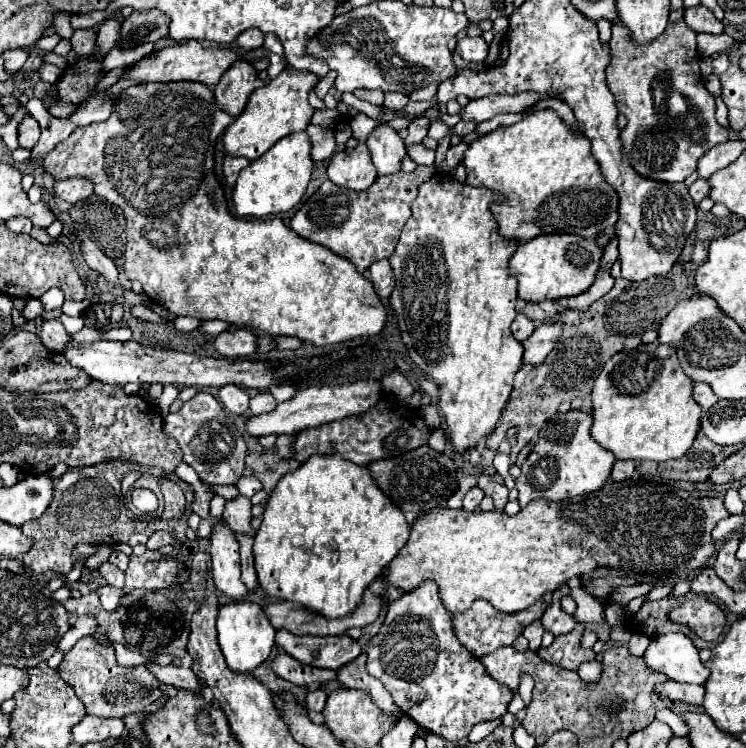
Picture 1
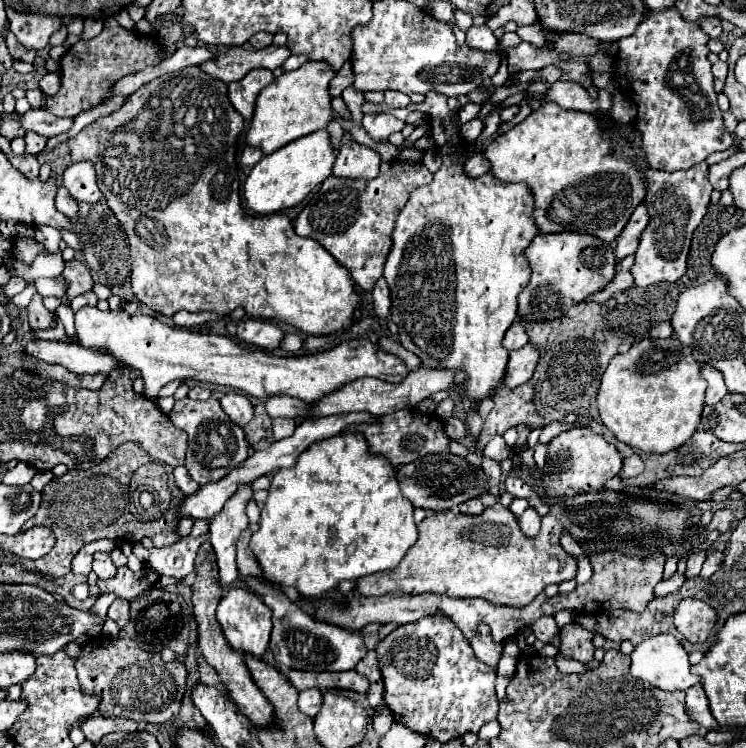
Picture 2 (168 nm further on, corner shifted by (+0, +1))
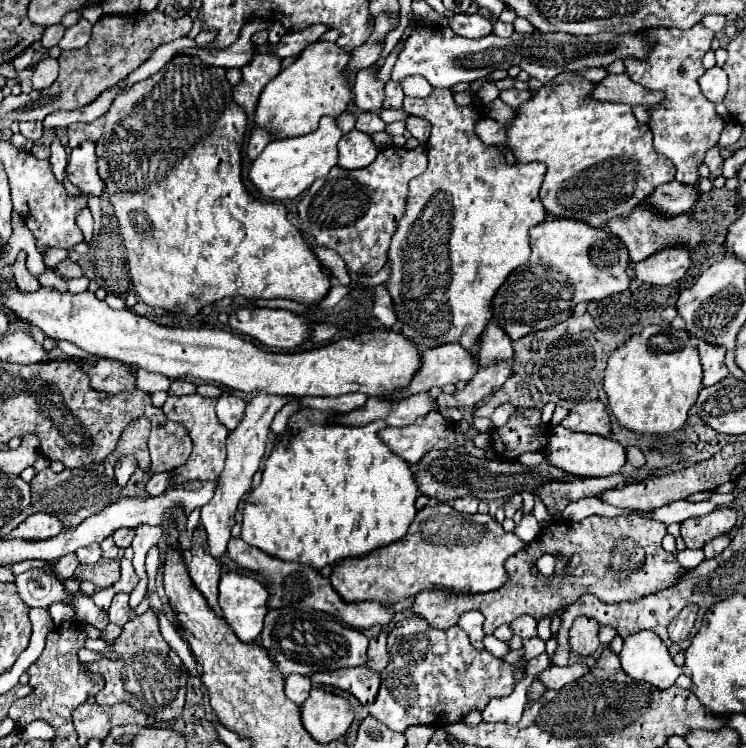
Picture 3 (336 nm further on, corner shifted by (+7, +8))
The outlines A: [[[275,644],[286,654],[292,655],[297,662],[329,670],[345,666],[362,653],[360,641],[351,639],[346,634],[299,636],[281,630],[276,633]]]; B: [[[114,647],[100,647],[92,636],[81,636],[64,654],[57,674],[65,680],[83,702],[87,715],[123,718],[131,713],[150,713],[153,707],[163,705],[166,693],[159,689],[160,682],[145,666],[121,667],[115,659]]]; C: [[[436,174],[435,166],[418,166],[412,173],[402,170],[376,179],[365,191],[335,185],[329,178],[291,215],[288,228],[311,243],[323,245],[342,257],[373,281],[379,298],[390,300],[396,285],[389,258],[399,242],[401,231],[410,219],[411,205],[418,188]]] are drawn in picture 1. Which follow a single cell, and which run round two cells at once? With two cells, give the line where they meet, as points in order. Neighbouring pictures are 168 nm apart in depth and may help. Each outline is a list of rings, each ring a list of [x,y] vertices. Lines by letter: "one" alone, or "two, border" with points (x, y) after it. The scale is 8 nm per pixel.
A: one
B: one
C: two, border (388, 258), (383, 257), (374, 261), (367, 268), (366, 273)

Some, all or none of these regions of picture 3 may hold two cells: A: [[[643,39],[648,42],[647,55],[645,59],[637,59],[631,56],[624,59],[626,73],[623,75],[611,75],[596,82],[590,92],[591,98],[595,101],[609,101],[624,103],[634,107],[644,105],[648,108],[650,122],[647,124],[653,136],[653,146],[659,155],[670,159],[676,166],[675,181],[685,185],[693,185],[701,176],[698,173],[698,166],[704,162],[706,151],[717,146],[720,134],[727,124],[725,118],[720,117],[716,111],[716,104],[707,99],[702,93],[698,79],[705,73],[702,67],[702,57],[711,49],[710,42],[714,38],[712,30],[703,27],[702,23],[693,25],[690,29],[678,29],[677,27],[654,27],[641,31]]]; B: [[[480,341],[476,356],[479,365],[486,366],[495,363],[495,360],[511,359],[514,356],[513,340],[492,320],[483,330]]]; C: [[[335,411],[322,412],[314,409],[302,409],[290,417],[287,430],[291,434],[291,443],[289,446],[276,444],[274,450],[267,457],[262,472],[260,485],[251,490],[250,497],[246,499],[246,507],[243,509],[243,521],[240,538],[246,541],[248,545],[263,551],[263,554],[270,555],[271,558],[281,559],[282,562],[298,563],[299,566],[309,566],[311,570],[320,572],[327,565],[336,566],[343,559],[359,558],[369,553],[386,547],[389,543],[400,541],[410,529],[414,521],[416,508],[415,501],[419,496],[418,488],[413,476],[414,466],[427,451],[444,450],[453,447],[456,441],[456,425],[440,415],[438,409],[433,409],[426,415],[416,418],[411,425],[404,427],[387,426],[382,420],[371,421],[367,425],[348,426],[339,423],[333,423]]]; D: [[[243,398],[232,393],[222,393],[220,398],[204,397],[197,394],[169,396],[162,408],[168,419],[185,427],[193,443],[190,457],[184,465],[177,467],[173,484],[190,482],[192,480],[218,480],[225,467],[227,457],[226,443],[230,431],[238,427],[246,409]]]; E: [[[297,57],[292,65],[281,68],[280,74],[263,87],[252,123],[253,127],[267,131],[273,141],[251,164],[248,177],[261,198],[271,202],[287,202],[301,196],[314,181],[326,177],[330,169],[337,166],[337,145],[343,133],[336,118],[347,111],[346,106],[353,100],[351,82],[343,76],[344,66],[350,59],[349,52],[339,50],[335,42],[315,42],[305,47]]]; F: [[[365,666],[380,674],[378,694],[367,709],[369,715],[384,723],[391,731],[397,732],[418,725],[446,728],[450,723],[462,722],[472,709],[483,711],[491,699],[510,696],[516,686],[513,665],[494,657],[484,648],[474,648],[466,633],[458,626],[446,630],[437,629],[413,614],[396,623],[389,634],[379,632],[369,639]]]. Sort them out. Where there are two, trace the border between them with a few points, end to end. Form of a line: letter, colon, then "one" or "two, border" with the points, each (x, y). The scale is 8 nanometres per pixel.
A: two, border (626, 73), (633, 82), (657, 91), (662, 96), (660, 102), (648, 108)
B: one
C: two, border (387, 426), (381, 428), (376, 433), (377, 436), (390, 450), (413, 467)
D: two, border (217, 398), (215, 414), (229, 431)
E: two, border (335, 119), (326, 116), (322, 117), (317, 126), (309, 133), (273, 140)
F: two, border (387, 634), (386, 649), (388, 662), (380, 674)

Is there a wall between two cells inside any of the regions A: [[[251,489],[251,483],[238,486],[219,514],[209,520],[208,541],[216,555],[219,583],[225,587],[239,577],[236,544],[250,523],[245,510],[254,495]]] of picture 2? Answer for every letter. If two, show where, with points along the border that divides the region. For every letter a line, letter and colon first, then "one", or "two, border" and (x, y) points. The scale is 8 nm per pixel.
A: one

